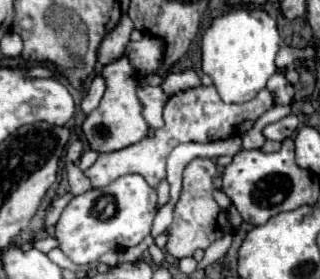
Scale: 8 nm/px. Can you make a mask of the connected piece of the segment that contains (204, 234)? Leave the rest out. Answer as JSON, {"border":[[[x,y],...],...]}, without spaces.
{"border":[[[193,159],[183,171],[183,189],[175,207],[173,223],[167,227],[167,253],[175,259],[191,257],[197,249],[207,249],[213,241],[223,239],[225,235],[233,235],[231,217],[225,209],[221,209],[213,199],[213,175],[217,173],[217,165],[211,159]]]}

